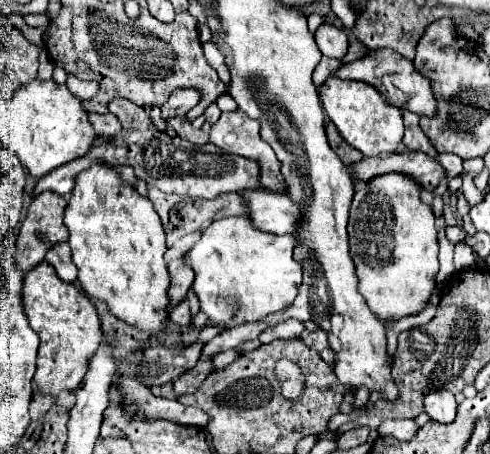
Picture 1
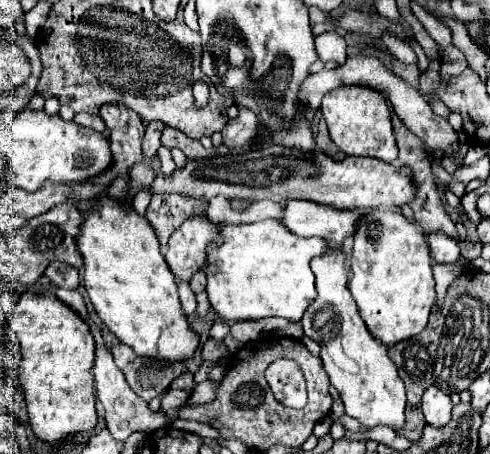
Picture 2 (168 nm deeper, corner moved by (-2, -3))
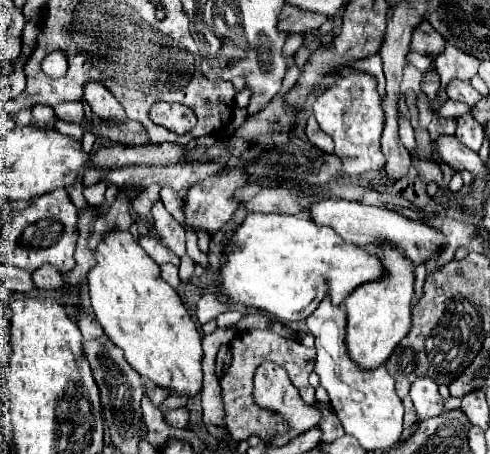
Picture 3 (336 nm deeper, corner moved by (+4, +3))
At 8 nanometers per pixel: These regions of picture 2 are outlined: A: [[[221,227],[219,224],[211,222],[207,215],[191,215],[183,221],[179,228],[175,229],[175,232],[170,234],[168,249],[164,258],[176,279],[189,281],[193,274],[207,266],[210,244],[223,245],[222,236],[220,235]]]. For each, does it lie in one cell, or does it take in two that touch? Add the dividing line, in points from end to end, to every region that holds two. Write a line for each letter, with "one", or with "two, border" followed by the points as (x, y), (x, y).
A: one

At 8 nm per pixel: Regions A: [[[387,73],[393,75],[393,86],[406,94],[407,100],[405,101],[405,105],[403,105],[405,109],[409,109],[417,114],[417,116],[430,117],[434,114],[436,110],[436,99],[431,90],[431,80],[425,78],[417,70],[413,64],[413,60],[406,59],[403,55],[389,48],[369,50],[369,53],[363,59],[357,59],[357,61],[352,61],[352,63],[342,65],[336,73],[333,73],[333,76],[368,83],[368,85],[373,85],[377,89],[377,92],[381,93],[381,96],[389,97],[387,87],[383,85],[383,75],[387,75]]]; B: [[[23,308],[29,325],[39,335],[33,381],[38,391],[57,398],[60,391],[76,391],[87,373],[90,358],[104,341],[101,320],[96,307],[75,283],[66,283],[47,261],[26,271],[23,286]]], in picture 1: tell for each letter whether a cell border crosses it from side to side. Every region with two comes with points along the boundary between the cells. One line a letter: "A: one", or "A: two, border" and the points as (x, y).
A: one
B: one

